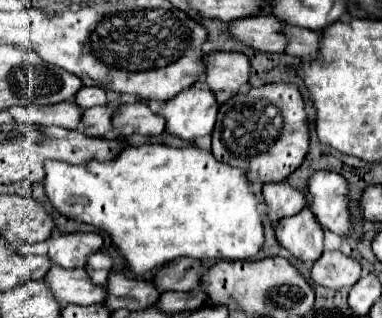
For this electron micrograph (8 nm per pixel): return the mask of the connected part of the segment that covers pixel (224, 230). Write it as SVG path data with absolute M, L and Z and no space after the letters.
M125 144L121 148L121 152L109 160L109 162L99 162L99 160L89 160L85 164L65 164L65 162L55 162L55 160L47 160L45 162L45 178L43 178L43 188L45 188L45 196L49 198L49 202L53 204L53 208L65 216L67 220L79 220L85 224L91 224L103 232L107 232L115 244L115 248L119 250L121 258L125 260L125 266L133 272L133 276L143 276L175 258L195 258L195 260L247 260L253 258L265 238L263 238L263 226L261 226L261 216L257 212L257 204L259 200L255 198L255 194L249 190L249 182L245 180L245 172L239 168L233 168L229 164L223 164L219 160L213 158L211 152L207 150L199 150L195 146L185 146L185 148L173 148L173 146L165 146L165 144L141 144L141 146L131 146Z

